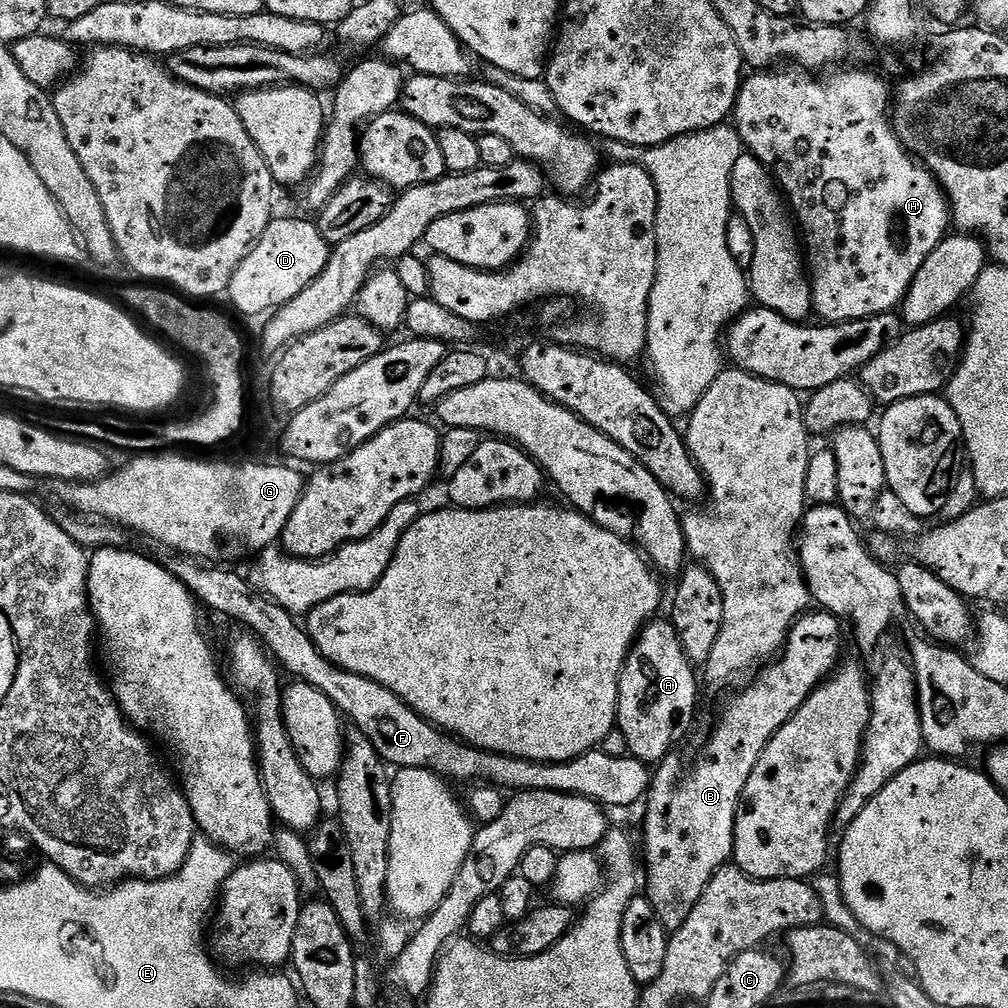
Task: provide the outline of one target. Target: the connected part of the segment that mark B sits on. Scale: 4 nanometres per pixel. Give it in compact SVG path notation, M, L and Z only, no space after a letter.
M809 610L792 625L792 629L788 632L788 637L780 650L780 655L775 657L767 666L755 673L753 682L749 688L744 688L724 709L720 712L720 717L716 720L716 729L712 732L712 737L708 740L708 745L700 752L700 757L696 760L692 772L688 772L684 776L684 768L680 765L680 760L676 754L669 754L660 761L655 769L652 778L652 787L648 790L646 797L646 805L648 809L644 812L644 852L642 848L642 868L648 871L648 892L646 899L650 902L650 906L654 908L654 914L658 914L658 922L662 922L662 926L670 934L676 932L682 922L686 922L686 918L690 918L690 910L694 910L694 906L698 902L698 898L702 898L702 890L706 890L706 886L710 882L710 878L714 878L717 870L725 867L733 859L732 847L734 846L734 826L736 825L736 812L740 808L740 799L742 798L742 790L746 790L746 782L750 782L750 774L754 774L754 766L758 766L758 758L762 754L762 750L766 750L766 746L774 738L774 734L778 734L778 730L782 730L782 726L788 719L793 716L797 710L806 702L806 698L810 698L810 694L819 684L823 684L833 672L836 671L841 663L840 656L840 627L841 621L835 616L831 616L823 610Z

